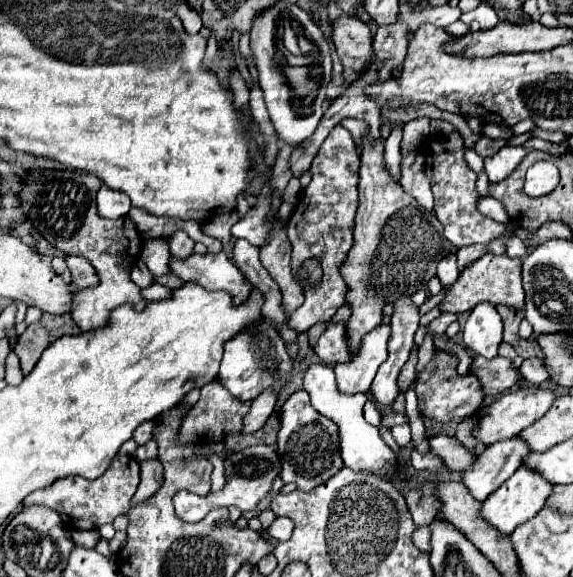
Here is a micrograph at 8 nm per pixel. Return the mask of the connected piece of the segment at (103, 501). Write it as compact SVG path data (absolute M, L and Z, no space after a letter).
M118 453L118 457L112 461L112 465L98 479L88 481L78 475L62 477L62 479L54 481L52 485L30 493L24 499L24 505L36 503L36 505L46 505L50 509L56 509L60 515L64 515L68 525L72 525L74 529L98 529L104 523L112 523L118 515L122 515L128 509L130 499L138 487L138 481L140 481L138 461L130 455Z

